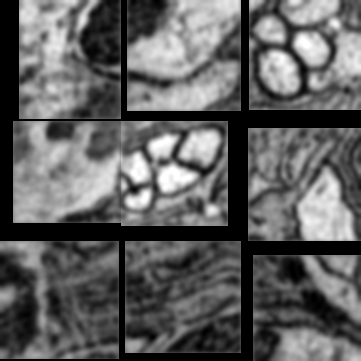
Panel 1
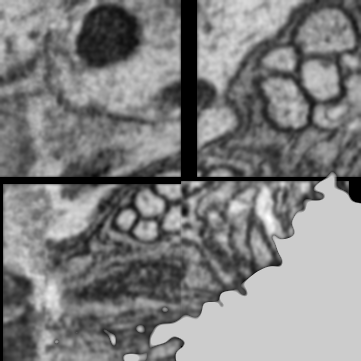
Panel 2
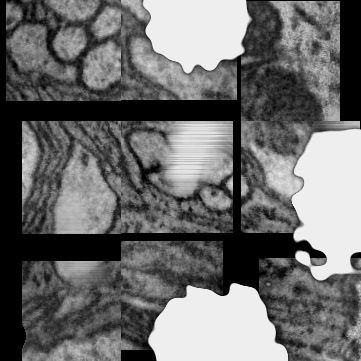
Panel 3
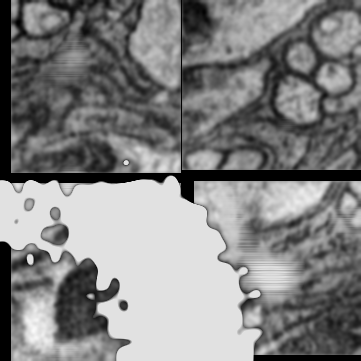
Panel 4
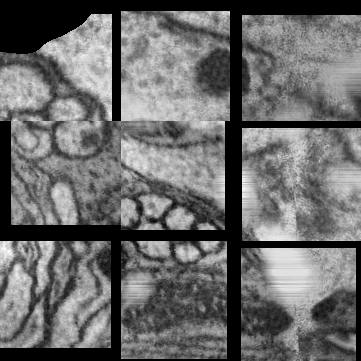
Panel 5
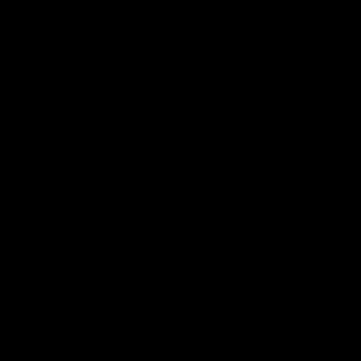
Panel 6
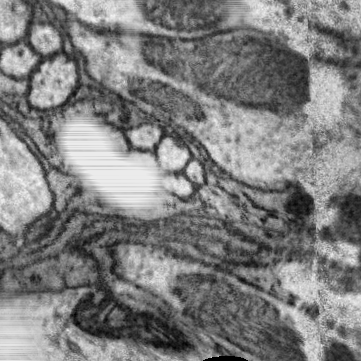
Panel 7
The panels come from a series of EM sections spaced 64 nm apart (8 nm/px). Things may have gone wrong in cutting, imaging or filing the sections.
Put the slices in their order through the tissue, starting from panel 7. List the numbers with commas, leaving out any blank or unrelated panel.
7, 4, 3, 1, 2, 5

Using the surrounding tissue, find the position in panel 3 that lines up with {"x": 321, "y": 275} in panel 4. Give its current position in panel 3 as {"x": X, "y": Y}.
{"x": 278, "y": 280}

